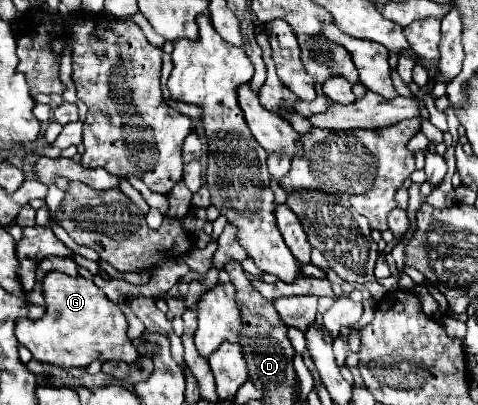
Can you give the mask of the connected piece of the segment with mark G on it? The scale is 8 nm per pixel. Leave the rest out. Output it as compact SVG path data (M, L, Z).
M52 271L42 281L46 313L38 321L20 319L16 325L16 337L20 345L30 349L36 361L52 363L58 367L86 367L92 361L124 361L136 363L140 359L138 349L128 339L128 321L120 307L108 301L106 293L94 285L92 279L68 277L60 271Z

